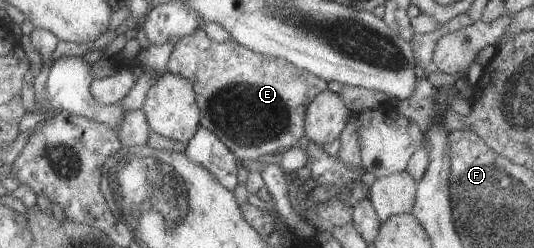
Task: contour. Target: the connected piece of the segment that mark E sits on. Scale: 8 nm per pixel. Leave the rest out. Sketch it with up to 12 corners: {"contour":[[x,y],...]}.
{"contour":[[204,28],[167,70],[241,160],[300,145],[328,83]]}

